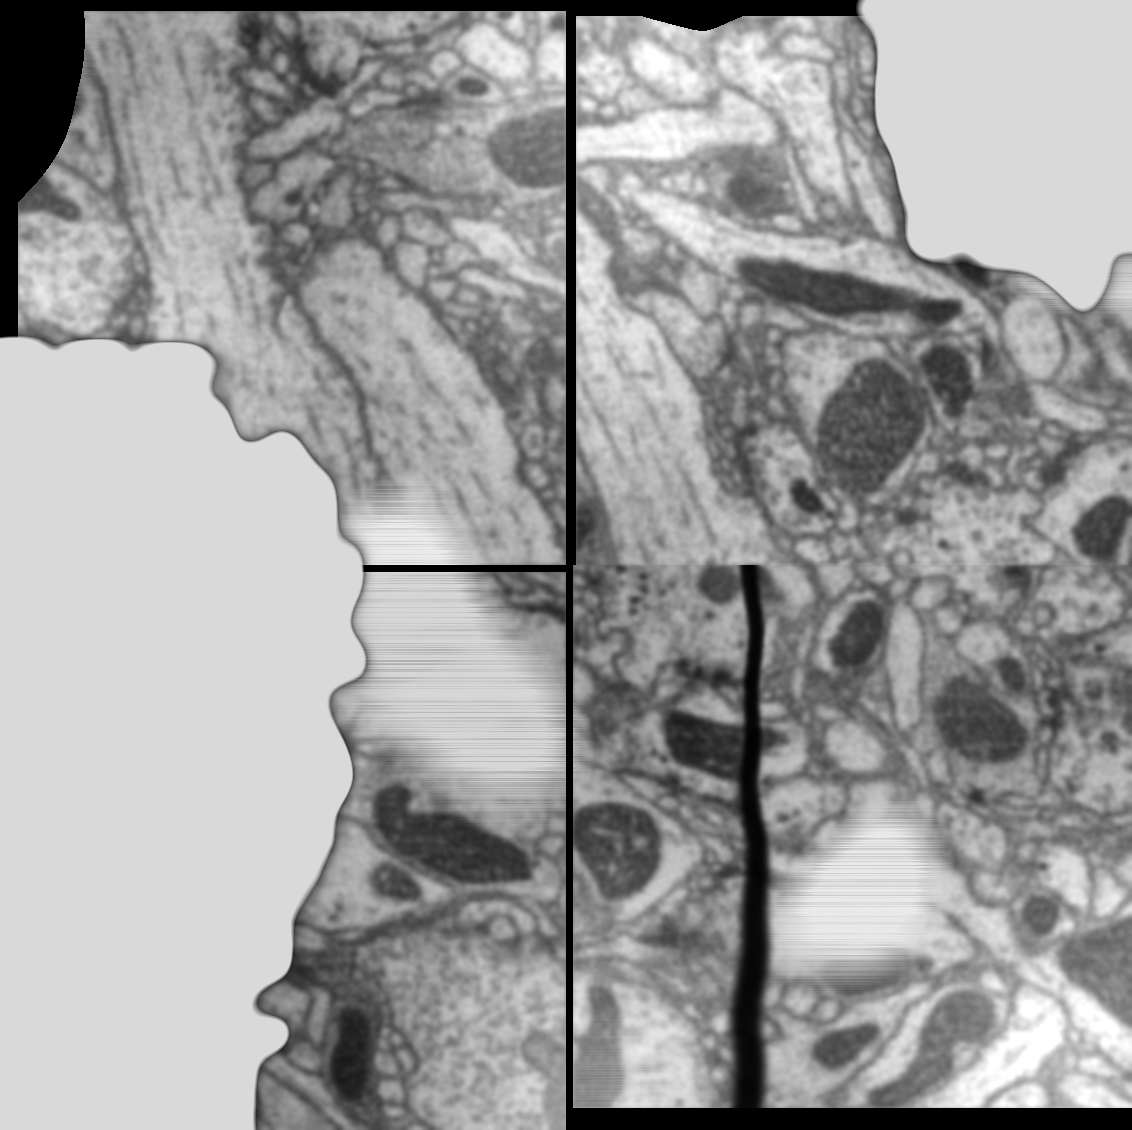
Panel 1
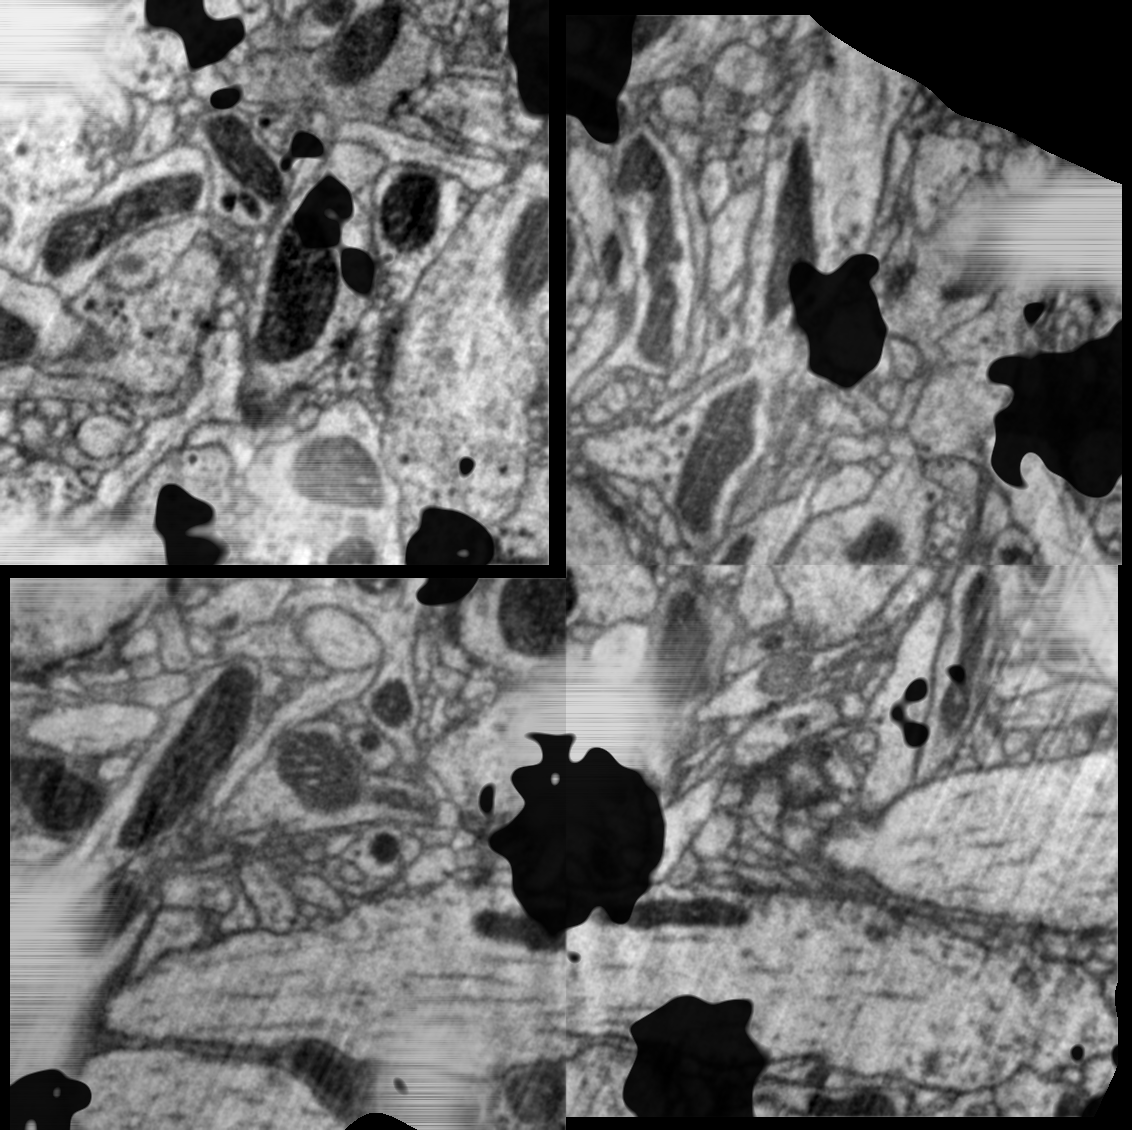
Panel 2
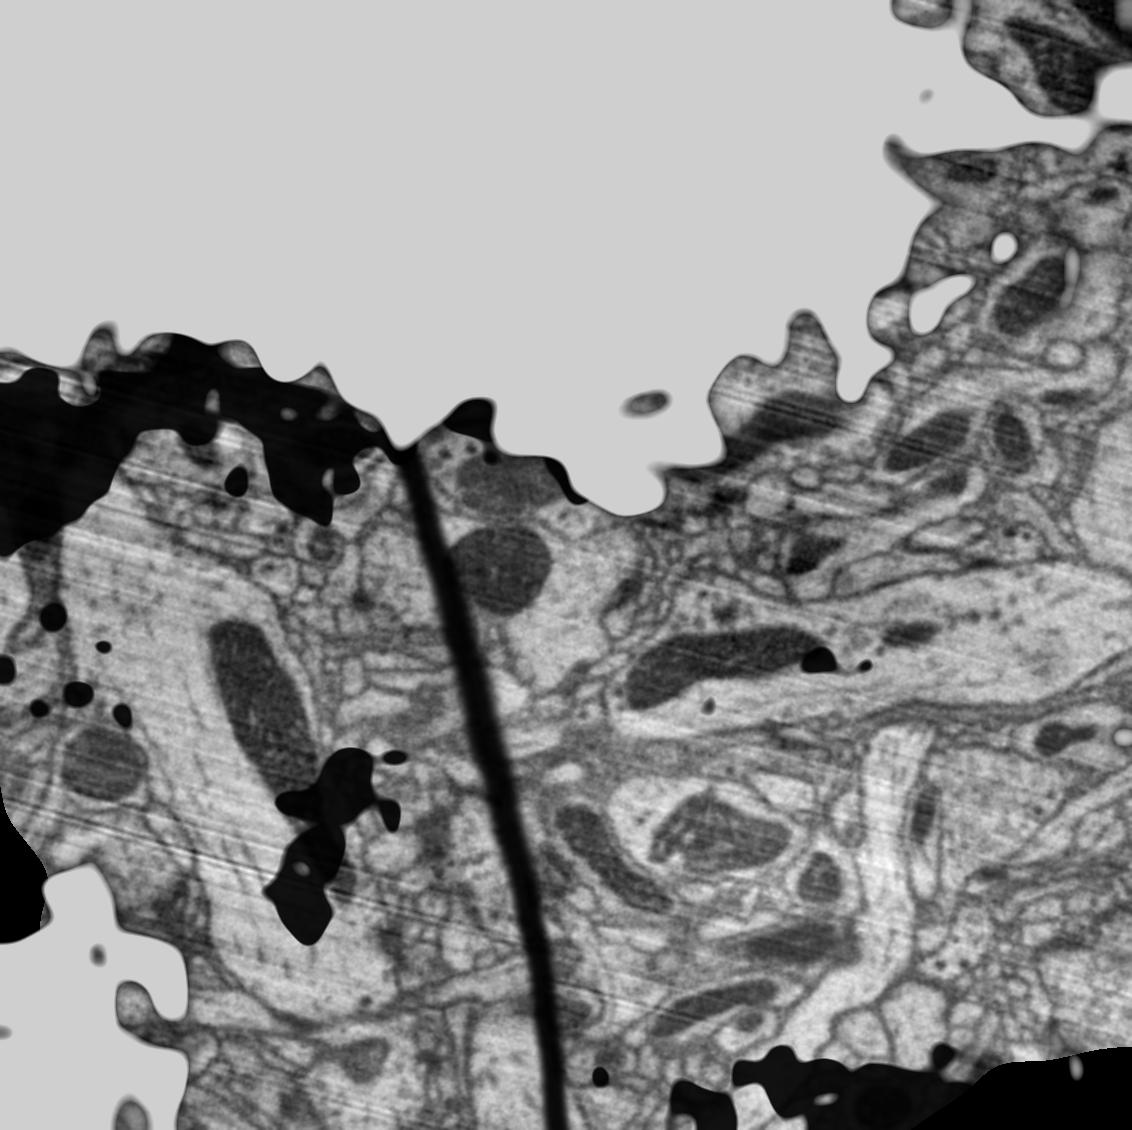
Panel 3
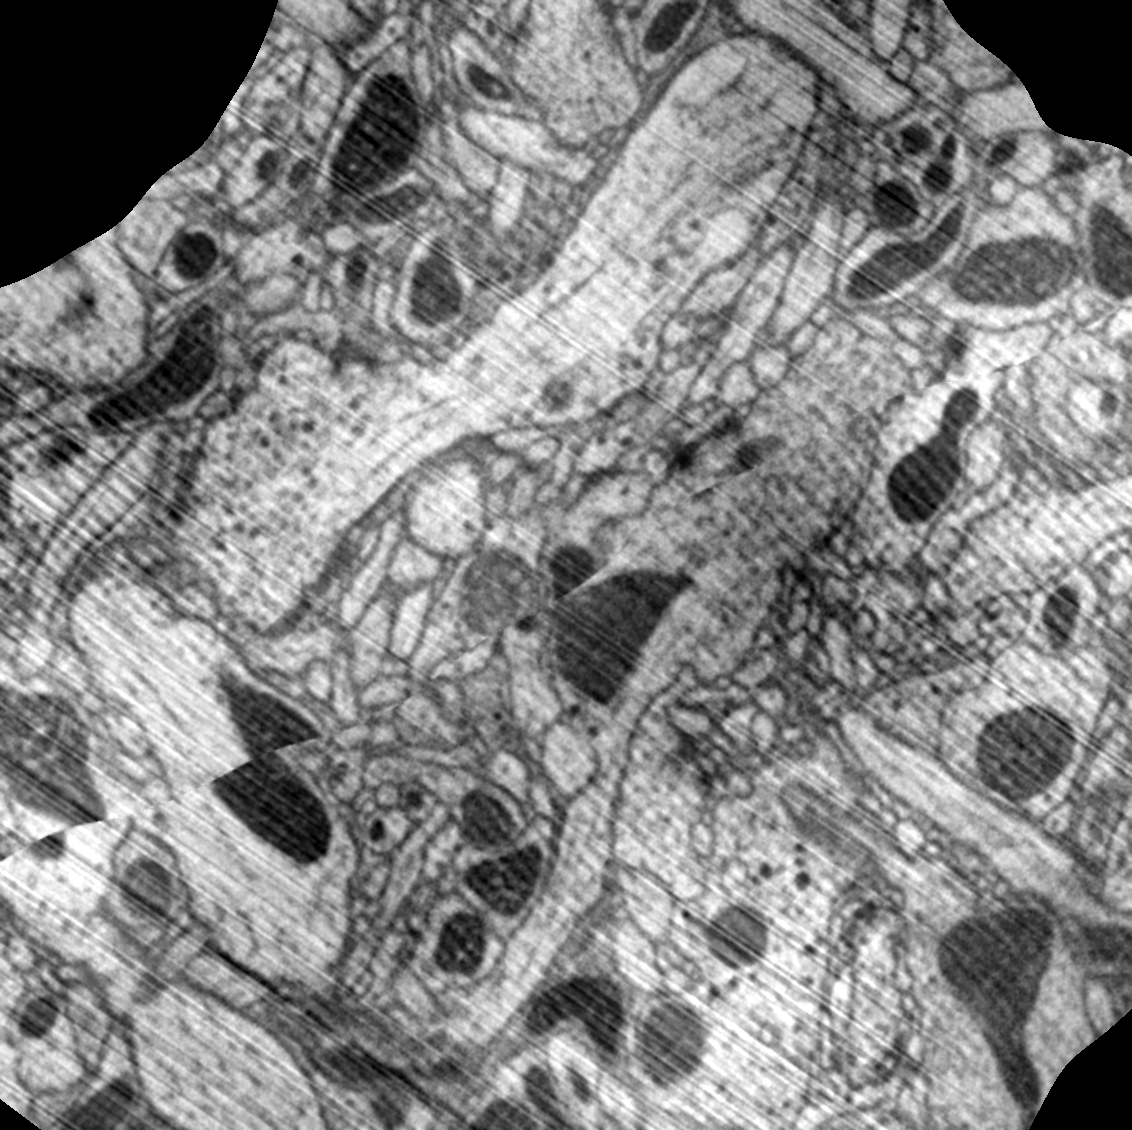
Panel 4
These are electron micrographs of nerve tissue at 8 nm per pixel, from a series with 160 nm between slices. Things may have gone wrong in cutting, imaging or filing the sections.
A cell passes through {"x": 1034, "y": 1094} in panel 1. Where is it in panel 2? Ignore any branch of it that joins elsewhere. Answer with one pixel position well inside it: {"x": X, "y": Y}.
{"x": 716, "y": 186}

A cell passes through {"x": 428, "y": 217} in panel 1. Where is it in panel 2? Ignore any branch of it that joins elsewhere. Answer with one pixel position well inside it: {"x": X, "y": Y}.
{"x": 721, "y": 829}

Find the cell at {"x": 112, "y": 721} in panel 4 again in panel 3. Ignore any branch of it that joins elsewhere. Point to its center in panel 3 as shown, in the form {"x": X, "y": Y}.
{"x": 160, "y": 820}

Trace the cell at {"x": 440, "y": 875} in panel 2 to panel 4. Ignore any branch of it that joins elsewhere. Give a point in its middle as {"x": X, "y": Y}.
{"x": 387, "y": 827}

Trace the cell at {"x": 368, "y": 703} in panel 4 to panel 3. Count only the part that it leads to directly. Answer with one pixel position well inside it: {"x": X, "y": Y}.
{"x": 377, "y": 661}

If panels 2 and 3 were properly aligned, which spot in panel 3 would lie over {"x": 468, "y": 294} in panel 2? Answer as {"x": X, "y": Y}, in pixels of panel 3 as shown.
{"x": 759, "y": 370}

